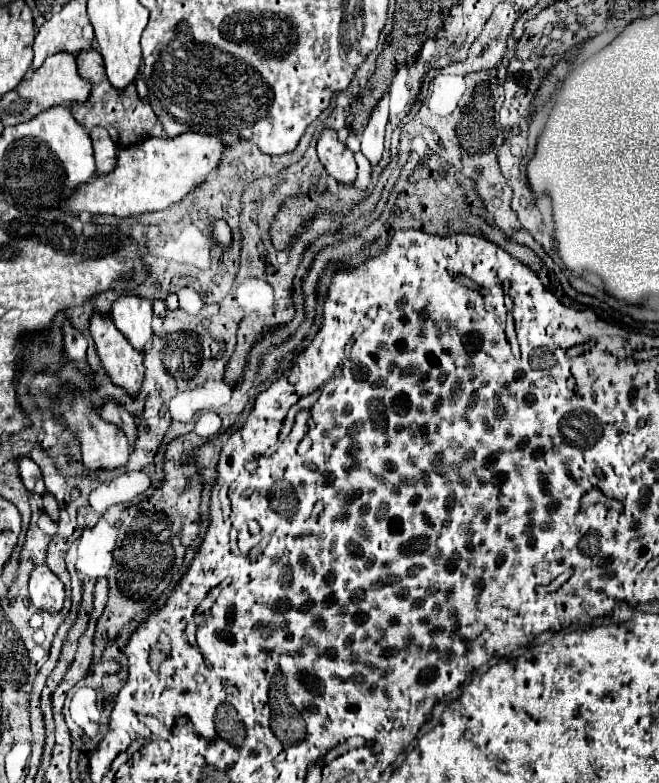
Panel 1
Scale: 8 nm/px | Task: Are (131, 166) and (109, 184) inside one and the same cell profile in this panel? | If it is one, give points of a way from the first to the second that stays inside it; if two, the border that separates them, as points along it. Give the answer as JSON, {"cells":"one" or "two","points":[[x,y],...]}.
{"cells":"one","points":[[120,175]]}

